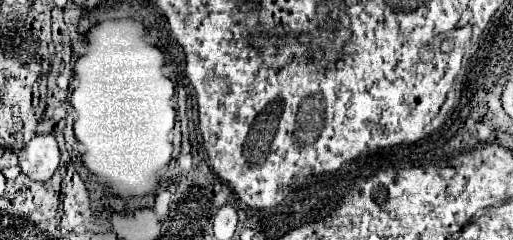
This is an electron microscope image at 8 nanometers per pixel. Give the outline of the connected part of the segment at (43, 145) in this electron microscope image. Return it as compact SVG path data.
M36 134L18 154L22 172L36 180L46 182L52 178L60 164L60 152L52 134Z

